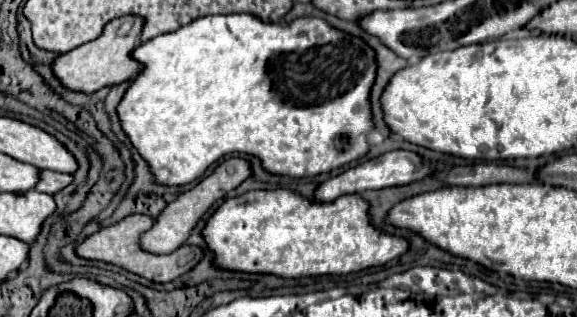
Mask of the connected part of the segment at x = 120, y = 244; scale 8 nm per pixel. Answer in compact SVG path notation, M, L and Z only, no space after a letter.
M128 215L122 221L104 227L92 235L88 235L78 247L76 247L76 255L82 259L92 259L92 261L106 261L112 265L118 265L130 273L136 273L148 281L154 283L166 283L166 281L174 281L178 277L182 277L186 271L190 271L202 257L202 251L198 247L180 247L176 249L172 255L150 255L146 251L142 251L138 247L138 239L140 235L150 229L154 223L152 217L148 215Z

